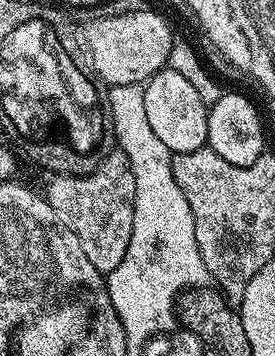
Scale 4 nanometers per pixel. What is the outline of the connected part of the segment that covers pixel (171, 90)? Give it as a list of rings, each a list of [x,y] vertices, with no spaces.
[[[163,70],[155,73],[143,87],[143,106],[147,113],[147,129],[167,145],[173,155],[197,151],[208,144],[207,117],[209,107],[199,92],[183,77],[183,73]]]

